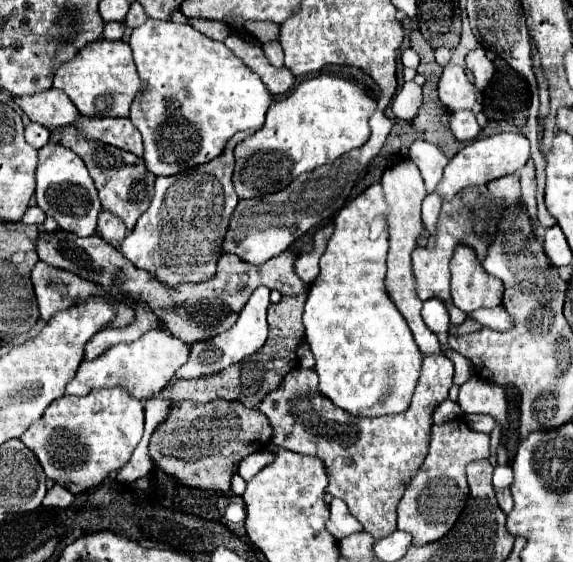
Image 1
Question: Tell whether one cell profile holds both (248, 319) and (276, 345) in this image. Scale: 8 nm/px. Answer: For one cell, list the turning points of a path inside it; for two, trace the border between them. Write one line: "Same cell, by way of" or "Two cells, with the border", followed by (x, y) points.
Two cells, with the border (224, 371), (224, 369), (231, 367), (233, 364), (239, 364), (246, 357), (259, 352), (264, 346), (269, 333), (267, 310), (271, 304)

